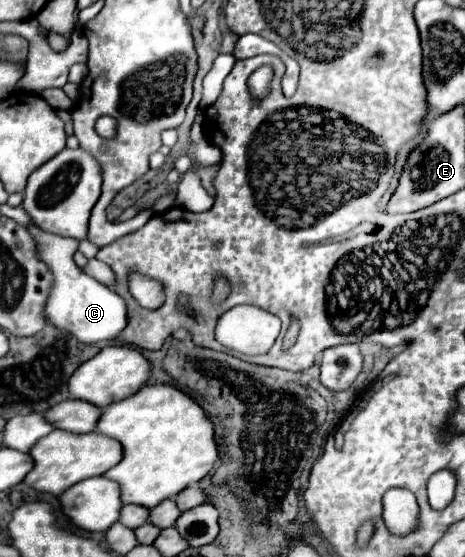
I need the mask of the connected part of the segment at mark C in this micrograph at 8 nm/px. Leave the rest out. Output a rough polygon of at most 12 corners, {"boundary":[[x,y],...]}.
{"boundary":[[28,226],[52,268],[46,316],[84,344],[114,340],[126,304],[72,260],[78,240]]}

